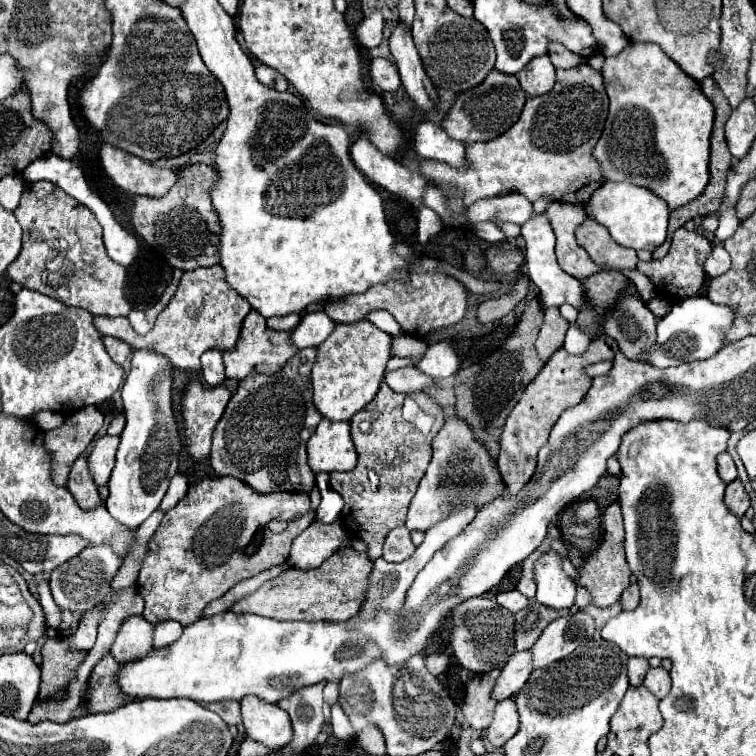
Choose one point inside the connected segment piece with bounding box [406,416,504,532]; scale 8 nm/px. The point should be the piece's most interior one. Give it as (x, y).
(461, 470)

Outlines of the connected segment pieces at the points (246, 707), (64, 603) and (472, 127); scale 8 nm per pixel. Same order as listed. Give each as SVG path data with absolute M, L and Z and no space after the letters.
M244 698L242 718L246 734L264 744L268 750L282 750L292 740L292 722L286 710L276 704L262 702L260 698Z
M88 546L84 548L76 558L68 560L64 566L56 568L50 574L50 586L52 586L52 596L60 608L68 608L74 614L84 614L92 610L94 604L100 604L104 600L104 594L110 590L110 582L116 576L118 568L122 566L120 558L108 550L108 546Z
M492 70L486 80L462 94L458 94L456 104L448 112L444 120L444 130L448 136L468 144L468 142L488 142L492 138L498 138L504 134L512 124L516 124L522 106L526 98L524 92L520 90L520 84L516 82L516 76L510 74L500 74L498 70Z

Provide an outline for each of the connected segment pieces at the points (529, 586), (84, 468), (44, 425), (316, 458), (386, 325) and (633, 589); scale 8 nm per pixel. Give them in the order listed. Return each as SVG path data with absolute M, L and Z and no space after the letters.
M536 550L536 554L532 554L532 558L526 558L524 562L522 562L522 576L520 576L520 582L518 582L518 590L524 594L524 596L528 596L530 600L534 598L534 594L536 594L536 582L534 582L534 562L540 558L540 554L542 554L542 550Z
M80 456L70 470L68 476L68 484L66 488L72 492L72 496L76 498L80 508L90 510L92 506L96 506L96 502L100 502L100 494L96 484L92 482L92 476L88 474L88 464L86 464L86 456Z
M40 412L36 414L36 424L44 431L60 427L64 423L64 416L59 412Z
M322 418L308 440L308 464L312 472L346 472L356 466L356 458L358 454L350 436L350 424Z
M374 310L372 314L366 316L366 320L372 322L372 324L376 324L380 330L386 330L386 332L392 334L392 336L404 336L404 334L406 334L406 332L400 328L400 324L394 320L394 316L392 316L390 312L386 312L386 310Z
M632 582L628 586L628 590L624 590L624 594L620 598L620 604L622 604L624 610L634 610L638 606L638 602L640 602L640 592L638 592L636 582Z

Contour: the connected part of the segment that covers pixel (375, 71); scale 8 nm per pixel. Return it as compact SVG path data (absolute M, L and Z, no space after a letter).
M374 58L370 64L370 74L372 74L374 84L382 92L396 92L400 88L398 68L386 58Z

